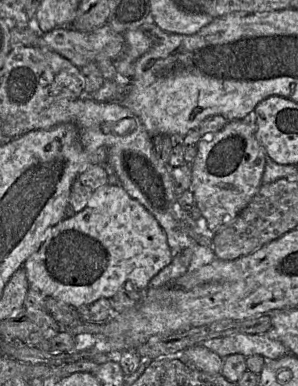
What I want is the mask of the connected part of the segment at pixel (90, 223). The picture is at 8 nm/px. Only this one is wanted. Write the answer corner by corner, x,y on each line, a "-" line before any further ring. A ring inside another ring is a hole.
106,184
97,189
89,198
87,205
79,212
72,216
65,217
59,223
54,225
47,233
45,239
40,244
38,249
23,264
26,271
29,287
40,291
45,297
53,297
64,303
67,303
75,308
82,305
90,304
100,298
113,297
127,282
131,282
135,289
145,290
149,287
151,279
164,267
169,265
173,260
171,249
167,242
167,237
164,230
156,218
136,199
132,198
121,185

